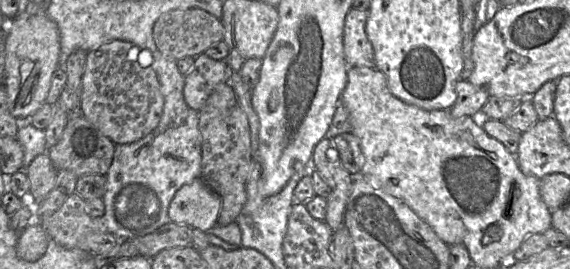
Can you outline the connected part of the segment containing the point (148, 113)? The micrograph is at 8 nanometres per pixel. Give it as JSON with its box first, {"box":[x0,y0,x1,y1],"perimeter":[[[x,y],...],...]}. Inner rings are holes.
{"box":[80,40,164,145],"perimeter":[[[115,40],[88,52],[80,91],[81,114],[116,145],[134,143],[158,125],[164,99],[148,49]]]}

